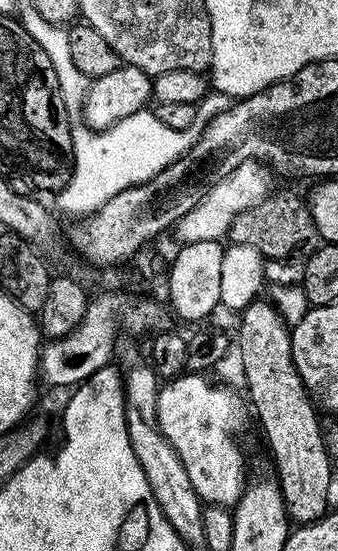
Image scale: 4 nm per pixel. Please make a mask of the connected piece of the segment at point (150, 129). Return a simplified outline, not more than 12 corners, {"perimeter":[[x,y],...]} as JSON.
{"perimeter":[[155,111],[75,127],[58,190],[75,219],[153,179],[193,144]]}

